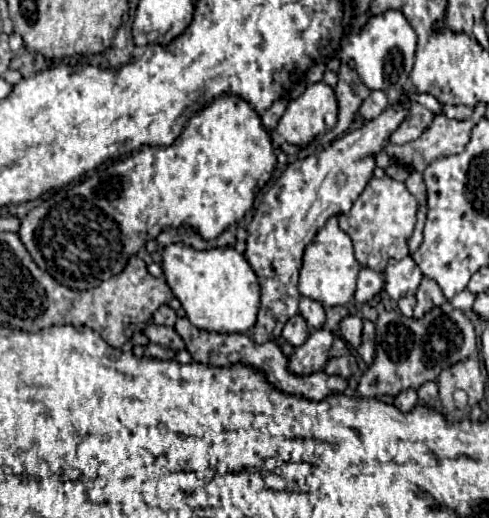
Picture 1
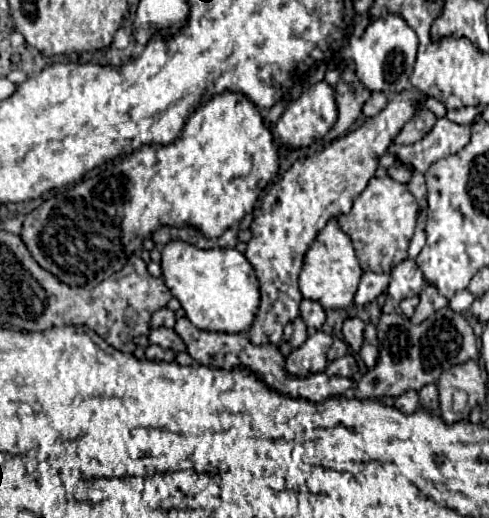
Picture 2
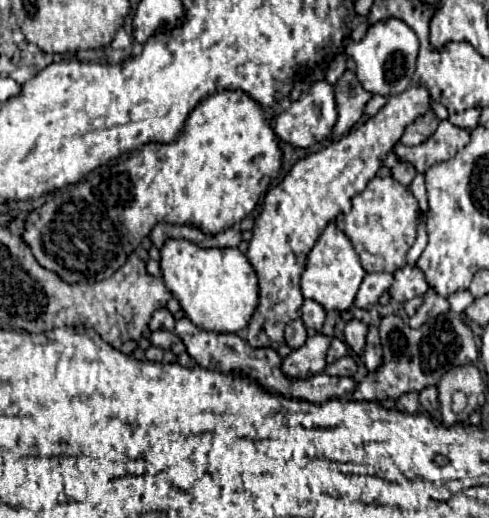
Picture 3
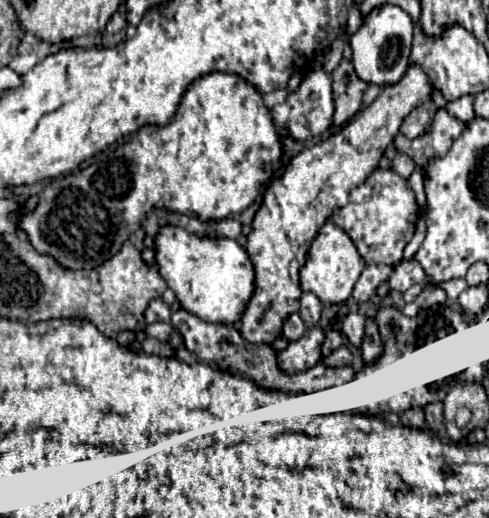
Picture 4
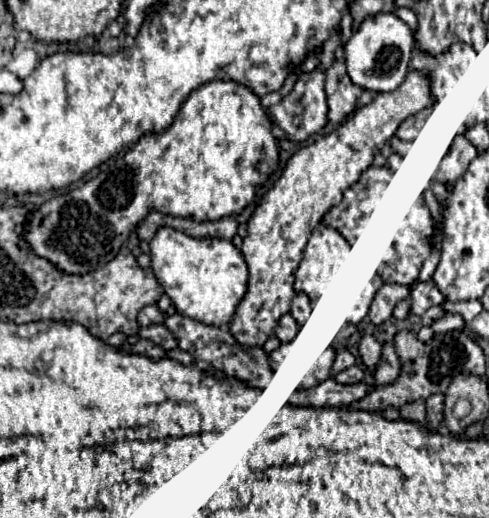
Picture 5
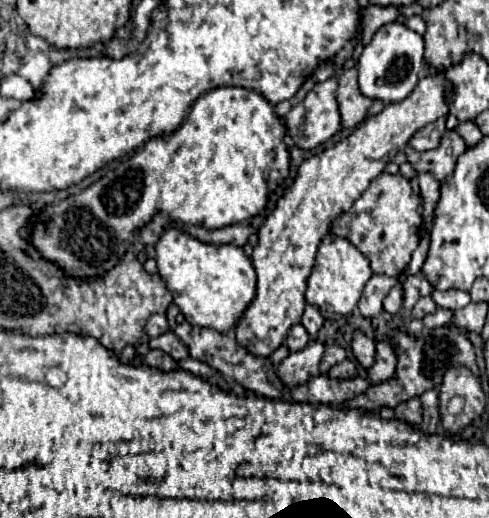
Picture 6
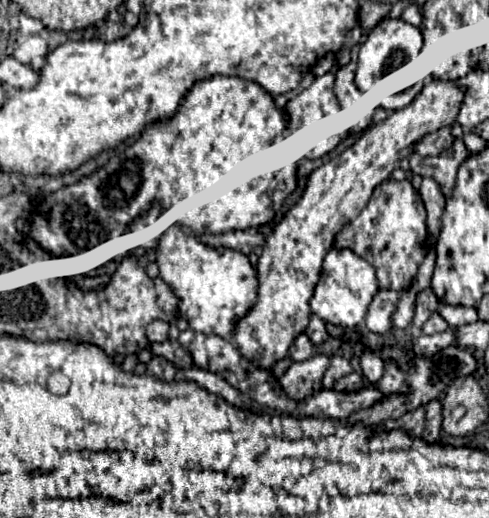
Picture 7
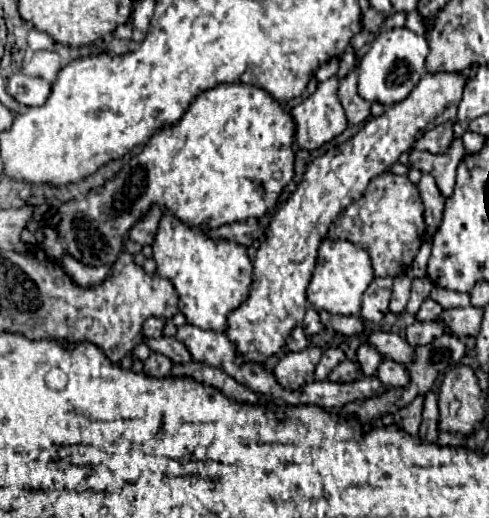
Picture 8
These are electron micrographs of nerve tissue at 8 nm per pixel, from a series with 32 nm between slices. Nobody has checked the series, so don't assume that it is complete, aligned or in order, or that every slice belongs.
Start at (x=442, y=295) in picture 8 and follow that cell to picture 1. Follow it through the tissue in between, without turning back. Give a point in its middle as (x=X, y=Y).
(x=464, y=301)

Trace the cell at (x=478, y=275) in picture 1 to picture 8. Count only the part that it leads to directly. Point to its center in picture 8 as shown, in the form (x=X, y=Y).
(x=483, y=294)

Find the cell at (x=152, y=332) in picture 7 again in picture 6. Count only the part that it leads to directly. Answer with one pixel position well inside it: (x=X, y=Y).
(x=157, y=325)

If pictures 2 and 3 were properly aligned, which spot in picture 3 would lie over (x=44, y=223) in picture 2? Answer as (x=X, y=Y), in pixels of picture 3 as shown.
(x=44, y=223)

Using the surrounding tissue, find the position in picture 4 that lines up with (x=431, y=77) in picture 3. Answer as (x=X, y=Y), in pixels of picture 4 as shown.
(x=424, y=59)

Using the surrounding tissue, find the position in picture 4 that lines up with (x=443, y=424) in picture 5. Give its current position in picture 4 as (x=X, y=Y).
(x=444, y=434)

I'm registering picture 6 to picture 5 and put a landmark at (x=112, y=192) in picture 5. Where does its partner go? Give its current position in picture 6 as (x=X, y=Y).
(x=115, y=195)

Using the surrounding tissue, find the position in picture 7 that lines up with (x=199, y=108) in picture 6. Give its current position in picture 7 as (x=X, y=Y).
(x=194, y=98)

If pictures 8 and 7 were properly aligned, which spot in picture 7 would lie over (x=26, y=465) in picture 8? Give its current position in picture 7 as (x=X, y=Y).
(x=30, y=472)

